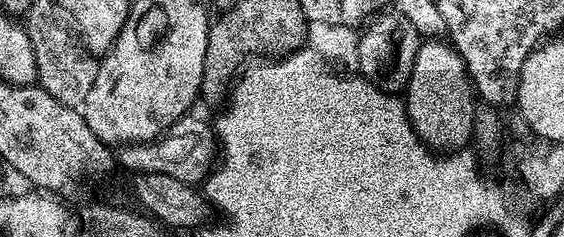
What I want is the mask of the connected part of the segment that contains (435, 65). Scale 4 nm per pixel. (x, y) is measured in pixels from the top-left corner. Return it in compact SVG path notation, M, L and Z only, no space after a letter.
M433 37L420 44L411 65L409 83L403 90L403 98L415 133L432 150L452 153L470 146L473 139L475 88L461 54L448 42Z

